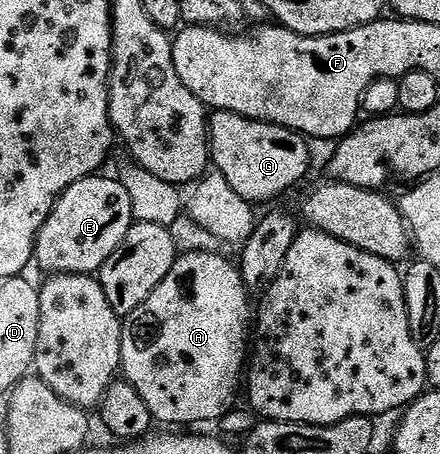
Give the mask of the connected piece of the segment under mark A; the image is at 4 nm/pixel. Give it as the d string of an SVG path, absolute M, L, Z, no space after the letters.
M219 252L215 253L182 253L179 254L170 267L170 275L154 287L154 295L138 307L129 317L122 321L122 351L120 352L120 364L122 366L123 376L128 384L138 391L138 395L150 407L153 418L157 422L165 421L168 427L184 427L180 425L196 425L199 421L216 421L219 417L224 417L228 413L228 408L236 401L236 392L242 389L242 374L246 369L246 354L250 349L250 313L248 317L248 297L250 290L244 285L243 275L235 264L232 265L226 258L220 257Z

